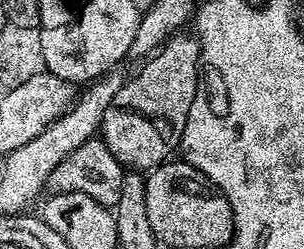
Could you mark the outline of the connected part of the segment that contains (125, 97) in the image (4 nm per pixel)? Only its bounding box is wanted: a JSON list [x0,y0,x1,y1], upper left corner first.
[111,34,201,141]

